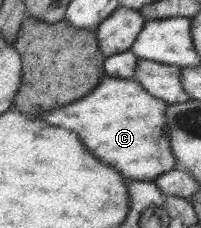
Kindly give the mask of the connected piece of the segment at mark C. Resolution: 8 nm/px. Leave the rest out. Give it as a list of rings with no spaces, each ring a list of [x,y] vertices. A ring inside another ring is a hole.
[[[103,76],[81,100],[55,108],[53,112],[39,112],[41,120],[53,126],[65,126],[75,132],[83,146],[109,164],[123,179],[153,181],[173,167],[177,167],[169,148],[169,135],[164,131],[164,112],[167,104],[153,98],[135,79]]]

